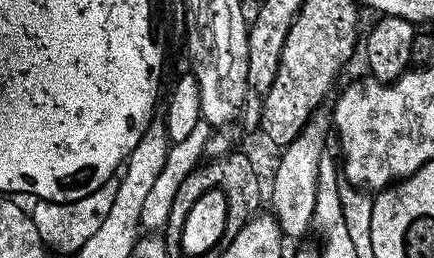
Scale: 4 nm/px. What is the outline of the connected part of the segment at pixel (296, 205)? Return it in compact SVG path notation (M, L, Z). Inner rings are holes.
M318 112L304 125L302 133L281 151L282 156L272 178L270 210L287 239L300 238L308 230L311 231L314 205L317 204L318 176L326 156L324 148L331 126L331 117L327 113Z

